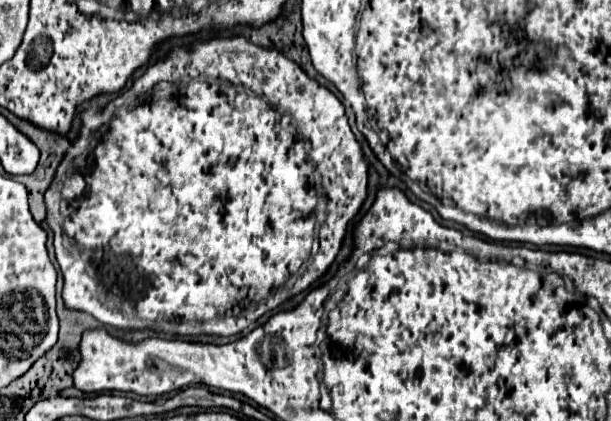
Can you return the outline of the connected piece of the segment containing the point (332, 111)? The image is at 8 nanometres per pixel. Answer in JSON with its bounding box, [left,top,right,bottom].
[46,37,368,337]

